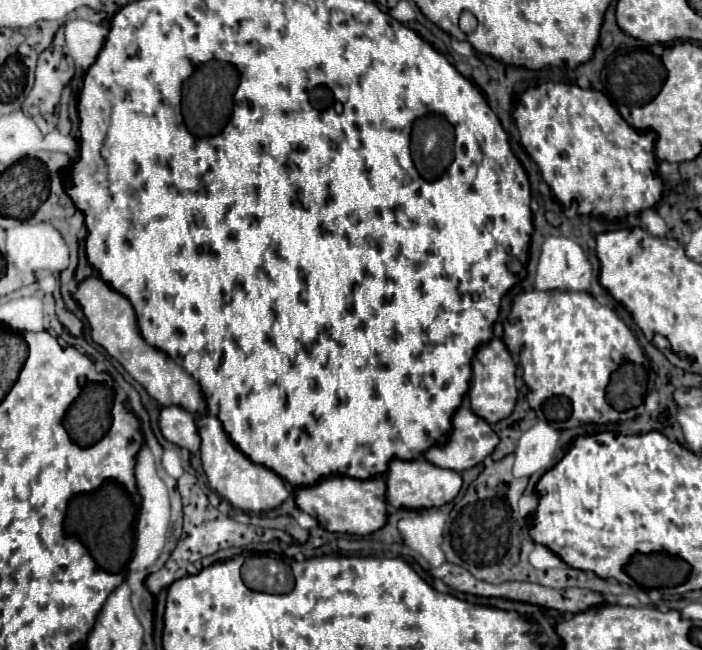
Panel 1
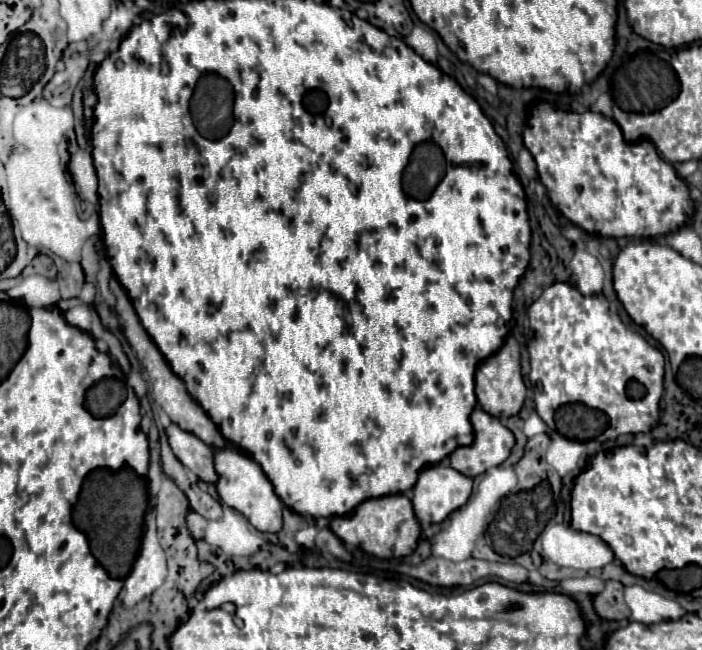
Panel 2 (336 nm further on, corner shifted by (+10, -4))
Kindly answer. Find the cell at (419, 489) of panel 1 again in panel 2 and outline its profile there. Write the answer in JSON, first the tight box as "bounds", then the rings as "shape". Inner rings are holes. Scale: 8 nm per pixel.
{"bounds":[411,466,473,522],"shape":[[[429,466],[419,472],[413,486],[411,504],[421,522],[443,522],[453,510],[461,508],[471,494],[473,480],[449,466]]]}

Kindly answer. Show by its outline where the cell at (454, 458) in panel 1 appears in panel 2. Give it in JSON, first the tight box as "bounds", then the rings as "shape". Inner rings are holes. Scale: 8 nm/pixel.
{"bounds":[449,406,515,478],"shape":[[[479,406],[471,412],[471,424],[475,430],[475,442],[457,448],[449,456],[449,466],[469,478],[475,478],[485,470],[499,466],[509,456],[515,438],[497,418],[485,414]]]}

